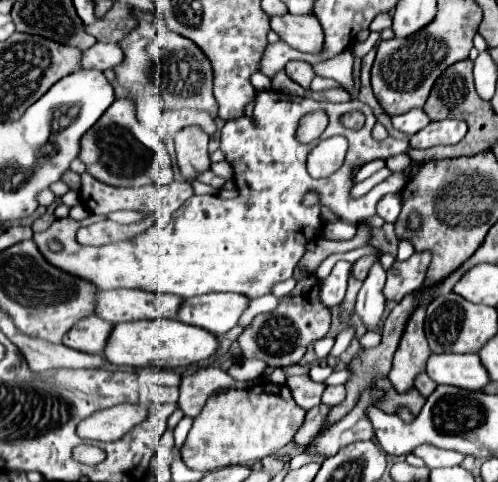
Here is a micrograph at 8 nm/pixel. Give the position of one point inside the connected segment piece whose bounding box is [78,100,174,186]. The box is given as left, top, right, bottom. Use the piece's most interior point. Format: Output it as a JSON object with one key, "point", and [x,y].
{"point":[111,153]}

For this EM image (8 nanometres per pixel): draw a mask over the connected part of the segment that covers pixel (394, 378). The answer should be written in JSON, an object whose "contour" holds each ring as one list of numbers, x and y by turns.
{"contour":[[420,306,420,310,416,310,408,320,406,332,394,354,392,370,388,372,388,380,400,394,414,388,416,376,426,372,426,360,432,354,424,336,424,312,426,306]]}

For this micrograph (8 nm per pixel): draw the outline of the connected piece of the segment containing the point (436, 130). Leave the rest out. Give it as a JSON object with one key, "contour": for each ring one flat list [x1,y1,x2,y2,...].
{"contour":[[440,120,430,122,426,128,422,128,416,136,410,138,412,148,432,148,442,144,458,144,468,132,468,126,464,120]]}

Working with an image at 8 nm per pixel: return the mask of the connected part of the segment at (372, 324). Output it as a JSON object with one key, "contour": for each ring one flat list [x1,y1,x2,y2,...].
{"contour":[[378,262,374,266,374,270,370,270,368,278,364,280,362,290,358,292,356,314,360,316,362,324,366,326,366,332,374,330,380,324,382,314,386,310,386,298,382,294,384,282,386,282,386,272,382,270,382,266]]}

